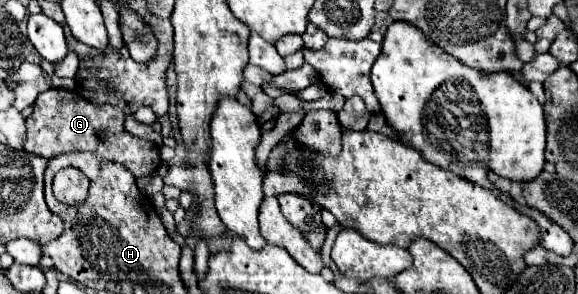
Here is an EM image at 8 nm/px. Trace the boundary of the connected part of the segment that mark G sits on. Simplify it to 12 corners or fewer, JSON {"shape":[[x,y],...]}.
{"shape":[[50,88],[26,120],[24,150],[92,152],[136,178],[162,164],[116,106]]}

